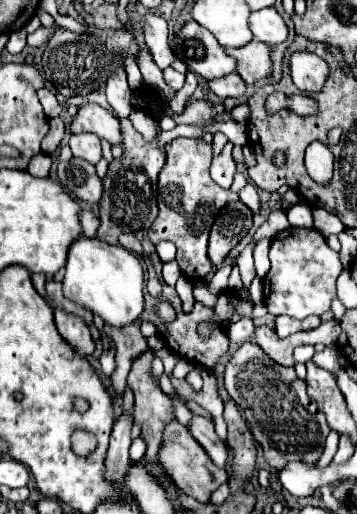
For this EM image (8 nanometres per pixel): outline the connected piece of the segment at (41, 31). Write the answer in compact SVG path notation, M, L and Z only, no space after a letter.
M54 24L51 28L40 27L35 32L27 35L27 45L38 48L45 42L47 42L50 37L54 34L56 28L56 24Z

